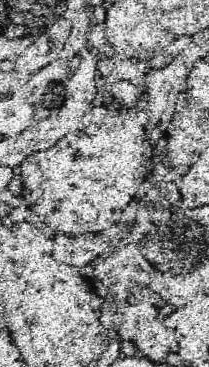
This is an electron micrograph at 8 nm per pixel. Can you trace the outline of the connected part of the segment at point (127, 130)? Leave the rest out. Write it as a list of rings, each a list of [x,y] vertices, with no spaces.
[[[96,106],[84,114],[84,122],[94,122],[100,130],[88,136],[84,128],[70,128],[64,138],[46,150],[38,150],[22,162],[22,180],[26,192],[34,200],[34,212],[58,234],[102,232],[108,226],[118,224],[122,210],[134,198],[140,184],[147,181],[153,171],[153,153],[144,128],[140,128],[126,108]]]

